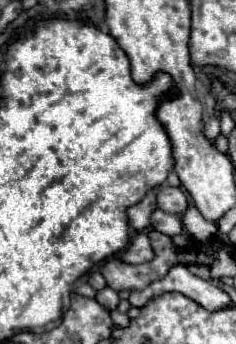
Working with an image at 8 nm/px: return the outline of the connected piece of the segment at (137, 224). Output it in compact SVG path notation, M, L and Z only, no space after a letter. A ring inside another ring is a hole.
M151 190L151 192L147 192L147 196L145 196L141 202L137 202L135 206L131 206L131 208L127 210L129 226L133 226L135 230L147 228L147 226L149 226L149 216L151 216L151 212L153 212L155 208L157 208L157 204L155 204L155 192Z

